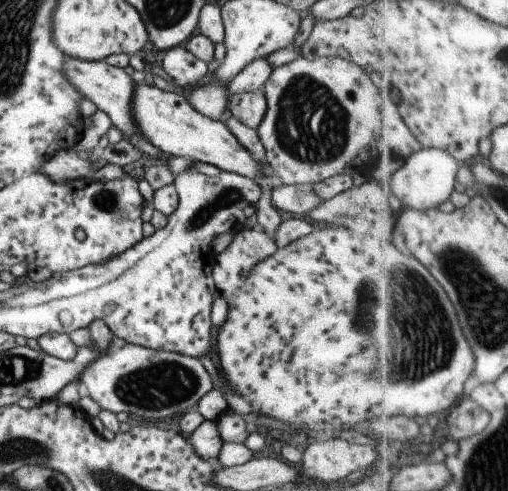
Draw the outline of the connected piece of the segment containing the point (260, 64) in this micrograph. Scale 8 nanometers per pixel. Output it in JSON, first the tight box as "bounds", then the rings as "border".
{"bounds":[225,56,274,94],"border":[[[270,56],[255,57],[244,67],[238,70],[227,81],[225,88],[229,94],[238,92],[251,92],[261,89],[261,85],[268,79],[270,72],[274,69],[269,62]]]}

